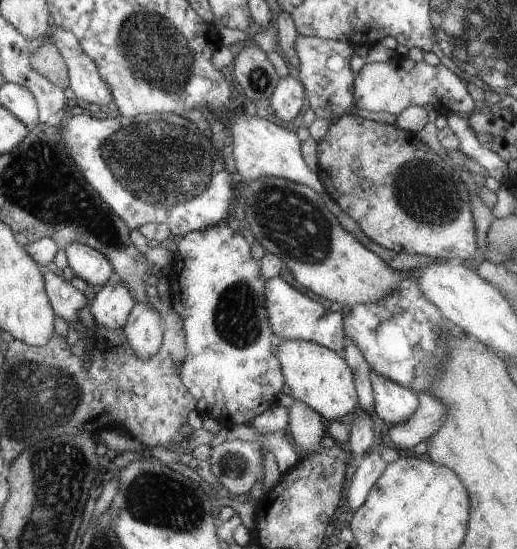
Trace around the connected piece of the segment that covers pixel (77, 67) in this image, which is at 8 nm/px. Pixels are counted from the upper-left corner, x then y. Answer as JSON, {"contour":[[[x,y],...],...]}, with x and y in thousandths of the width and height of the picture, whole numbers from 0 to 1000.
{"contour":[[[104,47],[93,75],[101,77],[122,102],[133,158],[143,168],[145,179],[191,193],[205,193],[219,182],[211,157],[191,140],[188,120],[157,91],[145,64]]]}

